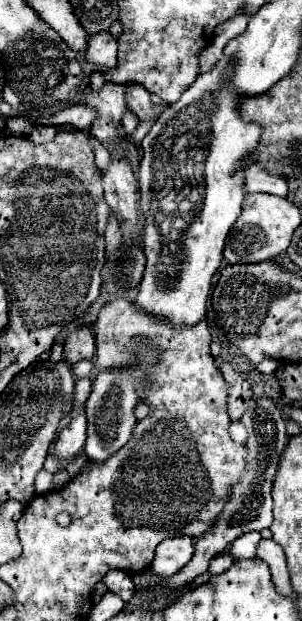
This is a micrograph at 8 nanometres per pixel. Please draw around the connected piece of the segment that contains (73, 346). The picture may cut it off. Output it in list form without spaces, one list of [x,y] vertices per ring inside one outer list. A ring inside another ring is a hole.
[[[92,325],[76,329],[64,343],[64,359],[68,363],[78,363],[82,359],[92,359],[96,349],[96,337]]]

